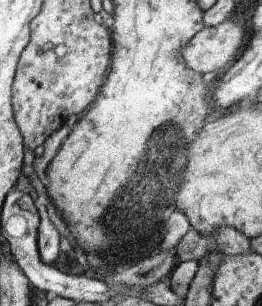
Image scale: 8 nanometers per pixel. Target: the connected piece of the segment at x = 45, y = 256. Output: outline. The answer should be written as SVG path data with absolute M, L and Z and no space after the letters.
M34 187L31 188L30 195L40 214L40 225L38 228L39 256L41 256L41 260L43 260L45 264L53 265L53 262L57 260L57 256L59 256L59 248L63 246L61 245L61 235L50 220L47 207L38 202L38 193Z

